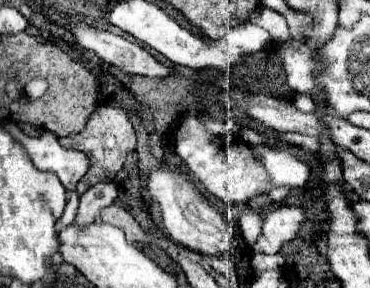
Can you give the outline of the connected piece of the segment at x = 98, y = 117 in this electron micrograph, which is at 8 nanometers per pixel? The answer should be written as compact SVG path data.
M103 104L93 112L93 116L89 118L87 126L81 132L77 132L73 136L67 136L67 138L59 138L59 142L65 148L75 148L75 150L85 152L89 162L91 162L89 172L77 184L77 194L81 194L81 192L89 190L89 186L93 186L97 182L113 182L115 180L115 174L123 168L125 156L135 150L135 130L133 130L133 126L131 126L131 122L129 122L123 108Z

